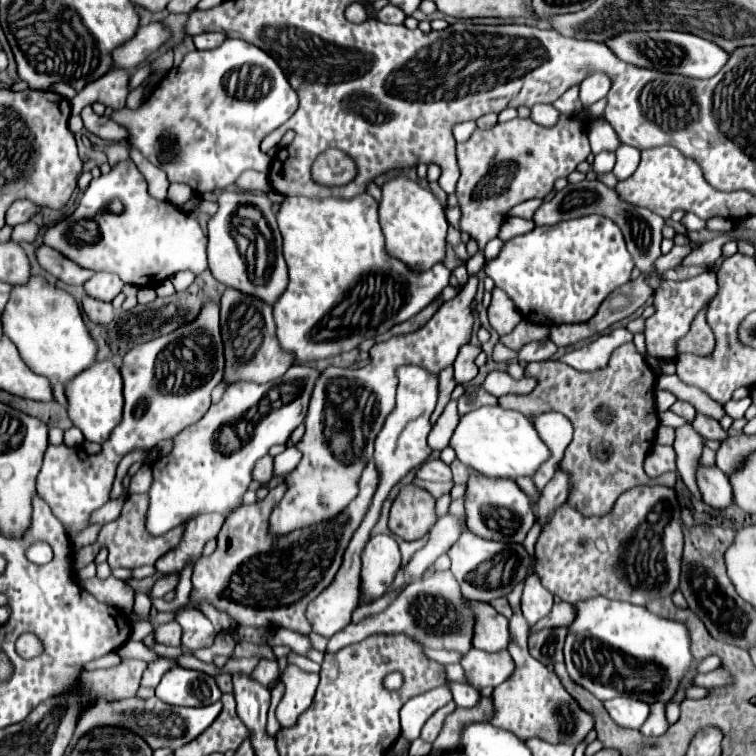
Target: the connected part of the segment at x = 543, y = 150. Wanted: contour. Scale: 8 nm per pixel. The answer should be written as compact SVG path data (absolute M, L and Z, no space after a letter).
M562 113L558 123L544 127L534 123L530 117L496 123L490 129L476 129L472 137L458 145L460 179L456 185L456 197L462 209L460 229L476 239L482 251L486 243L498 237L502 219L508 211L528 199L544 199L558 177L570 175L584 155L590 155L588 143L588 117Z

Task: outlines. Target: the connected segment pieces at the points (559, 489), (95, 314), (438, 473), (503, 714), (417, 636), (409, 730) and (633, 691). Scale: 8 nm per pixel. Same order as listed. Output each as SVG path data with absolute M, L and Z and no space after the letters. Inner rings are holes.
M556 471L556 475L552 477L552 481L542 489L540 501L538 505L534 505L534 513L540 519L540 523L546 523L546 517L550 517L554 507L560 507L562 503L568 501L568 493L570 493L570 475L566 475L566 471Z
M84 293L82 297L82 307L84 307L84 313L94 321L94 323L110 323L114 319L114 309L112 309L112 303L102 303L100 299L90 299L90 295Z
M430 459L418 469L416 477L424 481L452 481L452 471L440 459Z
M522 583L514 587L514 591L508 595L508 603L514 611L510 619L510 655L516 663L516 669L510 679L506 679L502 685L494 687L492 701L494 701L494 713L490 719L490 725L508 729L516 733L520 739L532 739L540 737L548 743L570 743L578 745L582 743L588 733L594 729L594 717L582 707L578 707L578 701L562 687L562 681L554 671L550 671L544 663L538 663L530 651L528 651L528 633L530 627L520 611L520 595L522 595Z
M450 571L434 573L428 577L422 577L414 583L410 583L406 589L402 589L396 599L390 601L390 605L376 615L370 615L362 619L360 623L350 623L342 631L330 637L326 651L338 651L346 645L360 643L362 639L370 635L398 635L404 633L406 637L414 639L422 647L430 649L448 649L458 651L460 655L466 655L472 649L472 637L474 637L474 611L468 603L468 599L458 591L458 581Z
M436 687L418 697L408 699L400 709L402 737L406 737L408 741L420 737L420 729L428 721L428 717L440 707L444 707L448 701L452 701L452 693L448 687Z
M604 597L580 601L574 607L578 615L568 627L564 655L568 673L578 685L602 701L632 697L648 705L666 705L674 699L682 679L694 665L684 623L656 615L646 607Z

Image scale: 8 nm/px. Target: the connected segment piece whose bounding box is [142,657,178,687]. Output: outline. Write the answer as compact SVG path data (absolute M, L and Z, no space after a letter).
M158 657L158 659L154 659L152 663L148 663L148 669L144 671L142 685L144 685L144 687L156 687L156 685L160 683L162 675L164 675L166 671L174 669L174 667L178 667L178 663L176 663L176 659L172 659L172 657Z

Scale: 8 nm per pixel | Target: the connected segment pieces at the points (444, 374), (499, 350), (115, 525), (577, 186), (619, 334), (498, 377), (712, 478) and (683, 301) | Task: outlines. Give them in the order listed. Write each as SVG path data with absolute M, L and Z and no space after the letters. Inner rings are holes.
M444 367L438 377L440 377L440 389L438 389L440 395L438 395L438 405L436 405L434 413L432 413L432 423L436 423L436 419L440 417L440 413L444 411L444 407L450 403L452 391L454 391L454 387L456 387L454 377L452 377L452 367Z
M496 343L496 347L494 347L494 353L492 353L492 361L496 361L496 363L500 363L500 361L514 361L516 359L516 351L512 351L512 349L508 349L508 347L504 347L502 343Z
M142 493L142 495L130 495L124 509L122 509L118 519L112 521L112 523L106 523L98 535L98 541L94 545L86 545L86 547L80 547L74 555L74 569L82 569L86 567L90 561L94 561L94 557L98 555L100 547L106 545L108 547L108 561L114 567L128 567L128 569L134 569L134 567L142 567L142 565L154 565L166 551L174 549L178 545L178 539L182 537L182 531L184 527L176 527L172 531L168 531L166 535L160 535L160 537L152 537L145 527L145 517L148 509L148 495Z
M584 179L580 183L568 183L562 191L556 193L554 199L546 201L534 215L534 223L536 225L556 225L560 221L566 221L566 219L574 219L574 217L584 217L584 215L602 215L602 217L608 217L612 219L624 239L626 239L626 245L628 245L628 251L630 255L634 257L634 263L636 267L642 271L642 273L650 273L652 271L652 263L660 257L660 241L662 241L662 227L664 227L664 219L660 215L654 213L654 219L646 219L646 209L644 207L638 207L638 205L632 205L632 203L626 203L624 199L620 199L620 195L616 193L616 189L612 187L606 187L602 181L598 179Z
M618 327L606 335L600 335L596 341L582 345L574 351L568 351L558 361L581 372L595 371L604 368L608 364L610 355L614 353L614 349L618 349L626 341L630 341L630 331L624 327Z
M495 370L489 373L483 383L486 391L497 398L507 394L524 395L530 393L537 385L534 378L513 379L506 371Z
M698 467L696 481L698 481L698 487L702 491L706 505L714 509L728 509L730 505L734 505L734 493L732 493L730 481L720 469Z
M706 271L706 273L702 273L702 277L692 277L692 279L686 279L682 283L652 277L650 283L654 287L656 313L650 319L646 319L646 329L644 329L644 333L646 333L646 349L648 349L650 357L674 359L676 357L676 341L688 333L694 315L718 291L716 273Z

